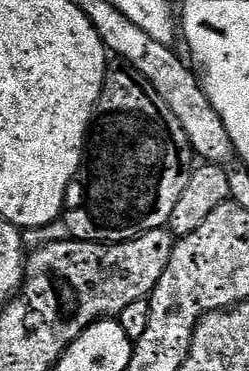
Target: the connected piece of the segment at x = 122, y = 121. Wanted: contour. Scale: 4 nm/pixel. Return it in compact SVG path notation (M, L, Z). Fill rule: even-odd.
M112 57L107 63L97 113L91 119L87 135L81 167L83 199L65 214L67 230L71 233L68 235L77 242L128 242L145 232L164 229L169 216L173 216L177 199L185 192L185 184L189 184L192 169L193 151L181 120L173 116L169 104L163 102L144 74L124 58Z

